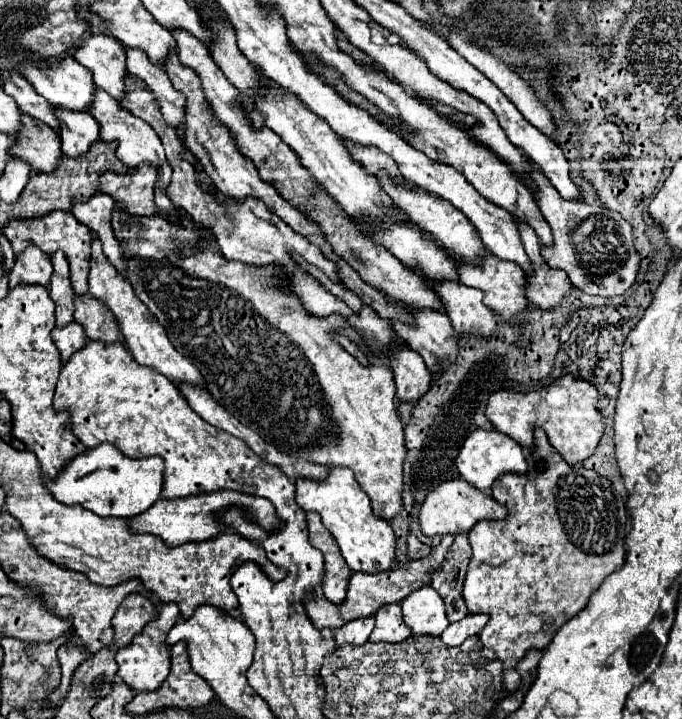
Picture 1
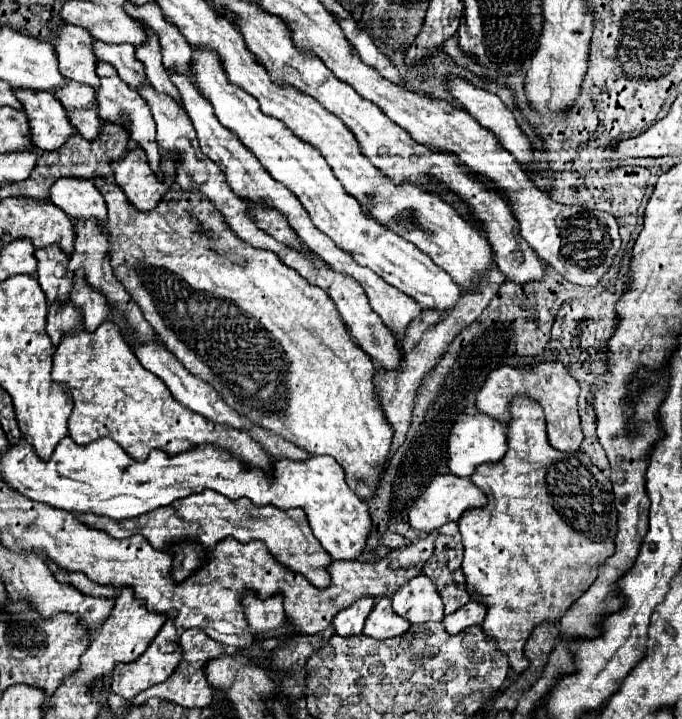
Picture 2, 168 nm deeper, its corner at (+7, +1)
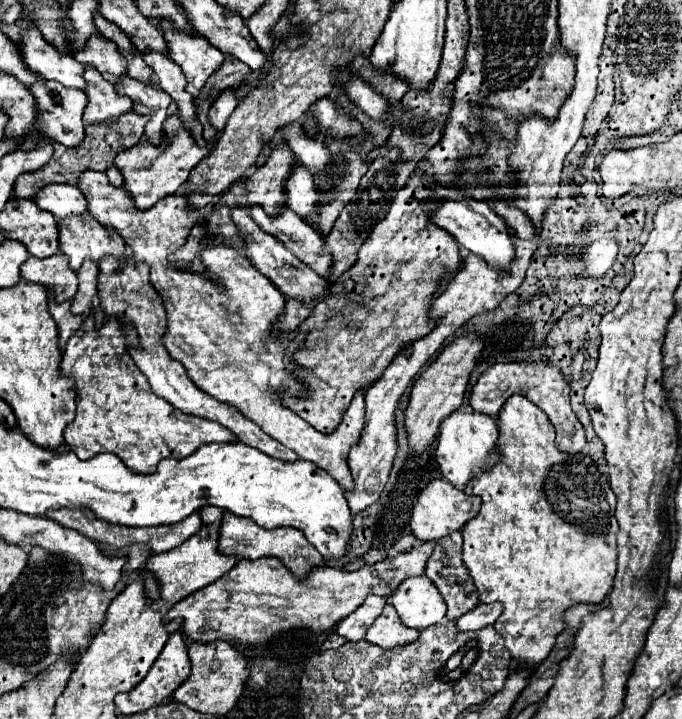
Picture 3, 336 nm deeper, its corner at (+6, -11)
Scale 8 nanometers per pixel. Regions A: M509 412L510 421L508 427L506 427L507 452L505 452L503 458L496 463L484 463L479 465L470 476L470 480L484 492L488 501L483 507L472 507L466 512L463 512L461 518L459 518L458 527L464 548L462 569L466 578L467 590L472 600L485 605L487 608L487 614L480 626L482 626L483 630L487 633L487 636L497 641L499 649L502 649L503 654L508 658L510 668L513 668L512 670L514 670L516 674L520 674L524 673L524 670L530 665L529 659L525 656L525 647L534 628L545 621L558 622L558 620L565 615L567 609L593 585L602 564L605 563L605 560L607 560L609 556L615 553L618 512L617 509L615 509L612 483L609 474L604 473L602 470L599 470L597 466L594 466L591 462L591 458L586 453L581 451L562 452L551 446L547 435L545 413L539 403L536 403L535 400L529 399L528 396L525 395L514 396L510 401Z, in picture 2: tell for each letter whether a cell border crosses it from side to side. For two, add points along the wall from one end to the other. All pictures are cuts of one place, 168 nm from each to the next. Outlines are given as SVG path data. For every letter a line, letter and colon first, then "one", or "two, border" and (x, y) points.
A: one

